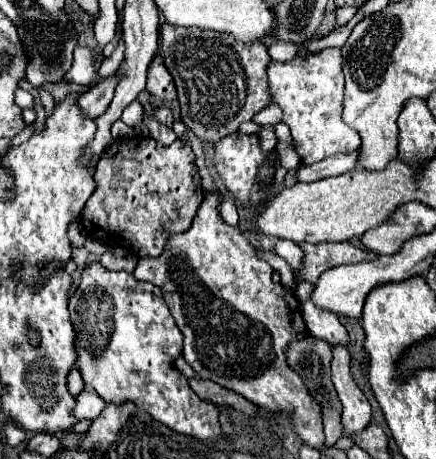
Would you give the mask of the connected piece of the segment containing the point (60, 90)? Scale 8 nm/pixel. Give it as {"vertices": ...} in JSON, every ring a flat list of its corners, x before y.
{"vertices":[[58,83,58,84,43,84,42,86,47,92,49,92,53,98,55,105,59,104,70,93,85,93,88,88,77,85,75,83]]}

